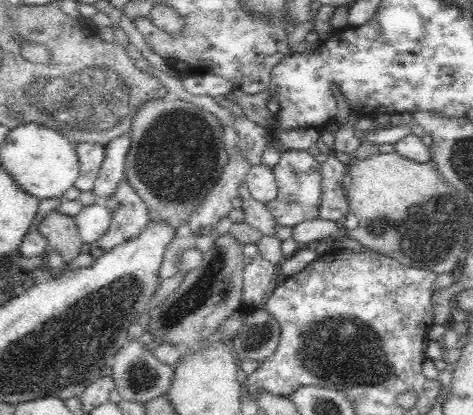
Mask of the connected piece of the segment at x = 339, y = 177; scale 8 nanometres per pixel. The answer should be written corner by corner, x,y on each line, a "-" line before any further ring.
328,149
328,154
321,158
322,194
320,196
319,217
338,221
350,214
346,199
346,187
343,181
348,173
348,165
333,155
335,149

